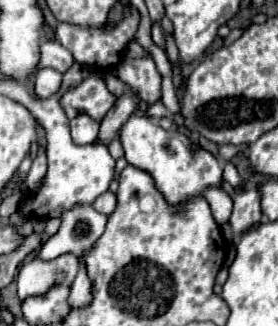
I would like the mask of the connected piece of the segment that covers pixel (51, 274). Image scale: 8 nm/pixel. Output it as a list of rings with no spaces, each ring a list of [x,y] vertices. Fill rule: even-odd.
[[[60,255],[54,261],[28,261],[18,271],[18,297],[26,299],[32,295],[44,295],[52,285],[72,285],[78,271],[76,255]]]

